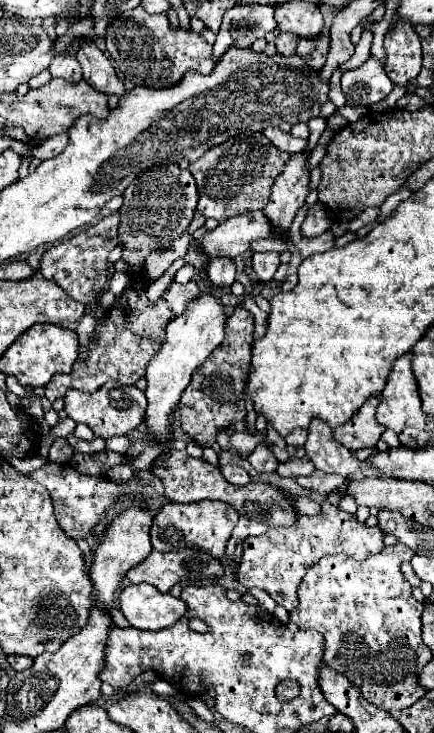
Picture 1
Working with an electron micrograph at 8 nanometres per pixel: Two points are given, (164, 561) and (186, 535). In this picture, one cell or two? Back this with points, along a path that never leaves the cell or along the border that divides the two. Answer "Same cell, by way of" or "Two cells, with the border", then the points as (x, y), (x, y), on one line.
Two cells, with the border (153, 549), (160, 552), (173, 552), (181, 550), (183, 547), (189, 549), (197, 548), (198, 550), (208, 552), (209, 555), (218, 559)

